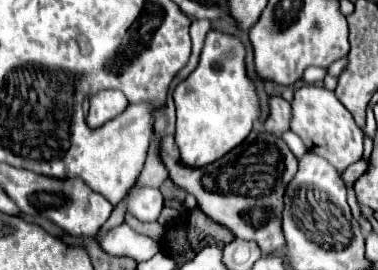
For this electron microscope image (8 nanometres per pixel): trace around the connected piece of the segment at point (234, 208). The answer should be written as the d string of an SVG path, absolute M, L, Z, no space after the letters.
M253 130L243 144L227 152L211 166L203 166L203 170L187 170L185 166L179 166L179 158L175 158L173 136L165 134L159 138L159 158L167 168L171 182L183 188L187 194L193 194L197 208L213 222L229 228L235 238L257 242L263 254L273 254L283 248L279 214L285 186L297 170L297 158L287 144L281 142L281 138Z

